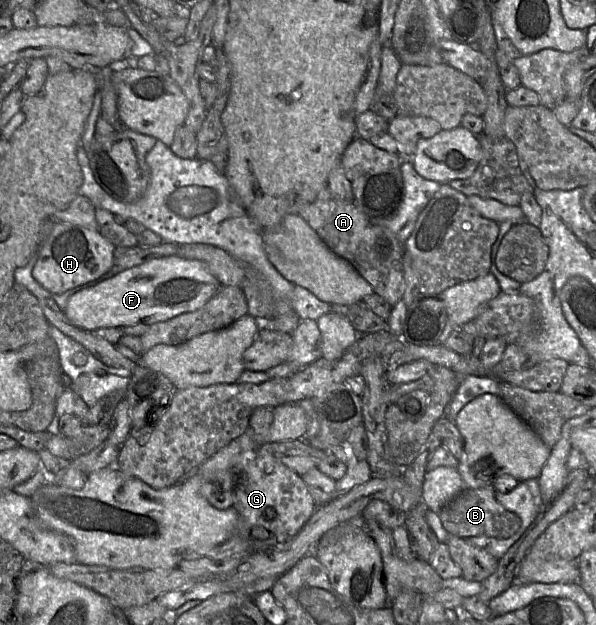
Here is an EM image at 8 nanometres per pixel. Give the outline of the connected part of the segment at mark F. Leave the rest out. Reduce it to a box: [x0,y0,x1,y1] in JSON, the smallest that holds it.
[63,255,220,332]

